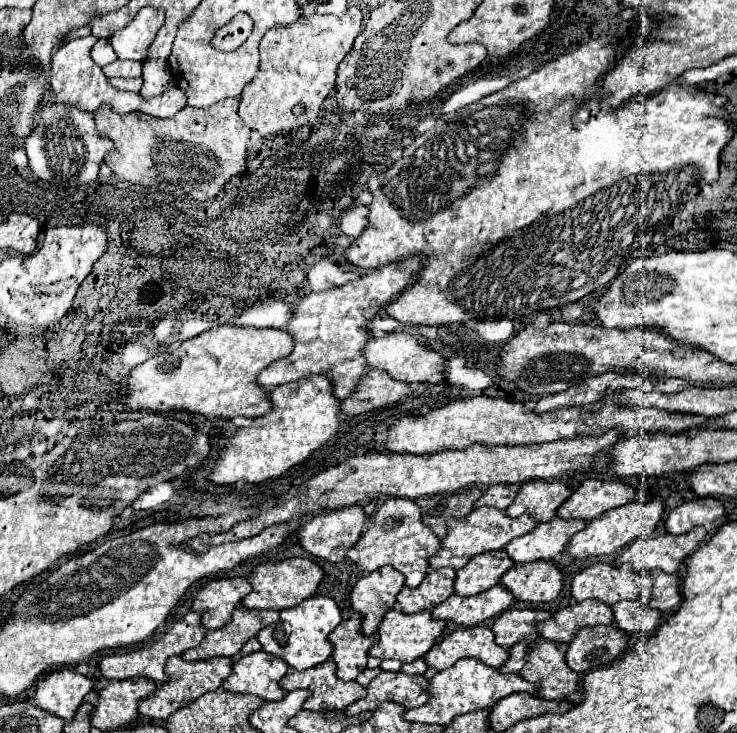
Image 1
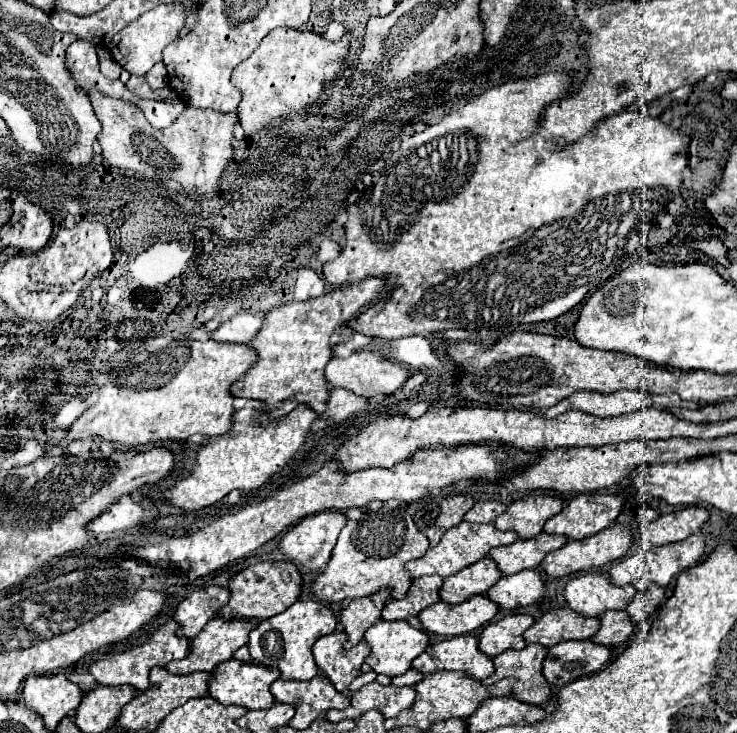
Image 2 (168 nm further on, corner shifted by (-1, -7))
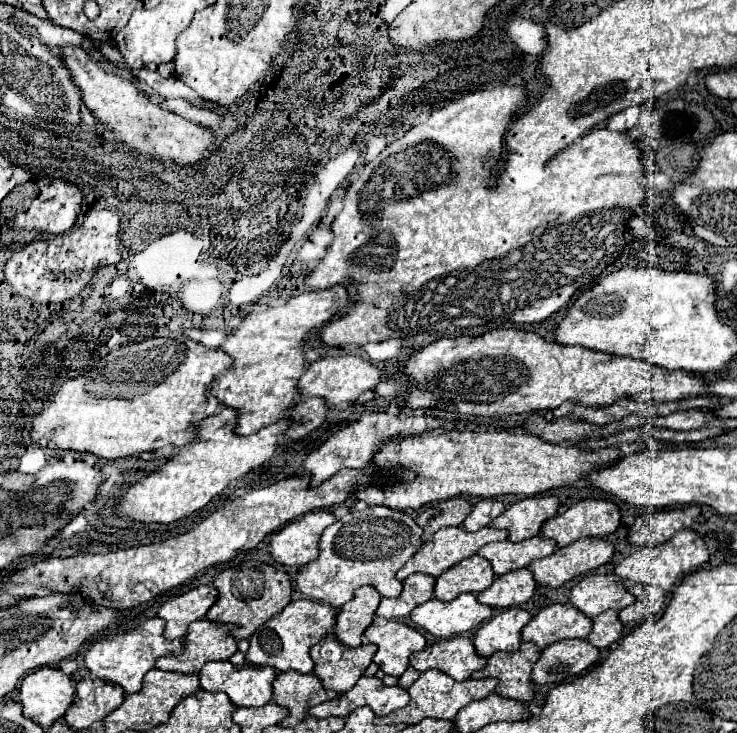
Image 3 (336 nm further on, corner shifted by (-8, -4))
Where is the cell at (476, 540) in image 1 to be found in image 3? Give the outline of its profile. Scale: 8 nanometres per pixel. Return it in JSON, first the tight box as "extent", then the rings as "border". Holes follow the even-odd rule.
{"extent":[397,526,507,580],"border":[[[487,526],[487,528],[481,528],[477,532],[465,532],[463,528],[441,528],[437,534],[433,534],[431,542],[423,544],[415,556],[411,556],[407,560],[407,564],[397,572],[399,580],[405,580],[409,574],[415,574],[415,572],[421,572],[421,574],[429,574],[433,578],[441,576],[445,570],[449,570],[453,564],[457,564],[459,560],[463,558],[469,558],[473,556],[481,546],[489,544],[489,542],[501,542],[501,540],[507,540],[507,532],[505,530],[497,530],[493,526]]]}

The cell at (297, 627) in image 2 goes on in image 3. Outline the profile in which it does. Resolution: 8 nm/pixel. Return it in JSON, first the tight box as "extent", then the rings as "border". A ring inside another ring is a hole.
{"extent":[245,600,335,674],"border":[[[297,600],[287,604],[279,616],[269,618],[257,632],[249,638],[249,650],[245,654],[249,664],[255,666],[271,666],[275,670],[297,670],[301,674],[309,674],[313,670],[313,660],[309,656],[309,648],[331,634],[335,628],[335,610],[321,602],[313,600]]]}

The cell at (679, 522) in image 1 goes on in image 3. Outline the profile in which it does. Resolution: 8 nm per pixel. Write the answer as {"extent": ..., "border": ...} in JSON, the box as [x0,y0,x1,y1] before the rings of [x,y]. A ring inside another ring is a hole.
{"extent":[629,506,699,546],"border":[[[685,506],[677,510],[659,510],[639,516],[629,528],[629,542],[633,546],[655,546],[667,542],[675,532],[685,530],[699,516],[699,506]]]}

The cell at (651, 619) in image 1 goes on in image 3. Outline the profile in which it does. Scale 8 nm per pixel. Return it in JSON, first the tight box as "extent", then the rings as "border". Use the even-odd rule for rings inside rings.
{"extent":[587,610,623,650],"border":[[[613,610],[601,612],[599,616],[593,618],[593,630],[587,636],[587,642],[599,650],[609,648],[613,642],[617,642],[621,638],[621,630],[623,630],[623,624],[619,622],[617,612],[613,612]]]}

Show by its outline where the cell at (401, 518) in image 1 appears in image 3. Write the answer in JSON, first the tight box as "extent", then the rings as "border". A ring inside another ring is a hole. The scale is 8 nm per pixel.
{"extent":[297,506,421,608],"border":[[[365,506],[361,510],[351,510],[347,516],[325,528],[319,540],[319,556],[317,560],[311,560],[299,570],[297,588],[303,592],[305,598],[323,602],[331,608],[341,608],[343,604],[353,600],[353,592],[365,584],[377,588],[377,592],[385,598],[397,598],[401,594],[403,584],[395,578],[395,572],[403,568],[403,564],[417,552],[417,548],[421,548],[421,534],[421,528],[407,512],[391,510],[385,506]]]}

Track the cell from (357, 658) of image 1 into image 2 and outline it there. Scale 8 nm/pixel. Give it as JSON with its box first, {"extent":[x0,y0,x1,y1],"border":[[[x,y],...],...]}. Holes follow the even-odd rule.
{"extent":[312,633,370,691],"border":[[[332,633],[320,637],[312,645],[314,661],[332,685],[338,691],[346,691],[348,685],[360,675],[360,667],[364,659],[370,655],[370,647],[366,641],[354,645],[352,649],[344,649],[346,633]]]}

